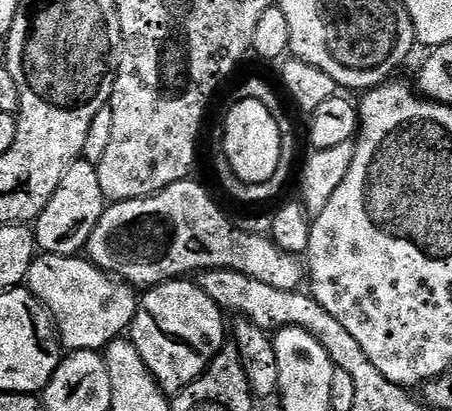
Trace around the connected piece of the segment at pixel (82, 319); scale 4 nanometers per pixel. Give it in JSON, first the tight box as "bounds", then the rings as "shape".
{"bounds":[24,253,140,351],"shape":[[[39,253],[34,259],[32,268],[28,268],[24,286],[45,304],[46,310],[53,316],[54,328],[58,331],[58,337],[67,351],[105,351],[108,344],[112,344],[129,331],[131,324],[134,323],[140,301],[139,291],[135,287],[131,286],[129,282],[124,282],[122,279],[106,273],[86,256]]]}

